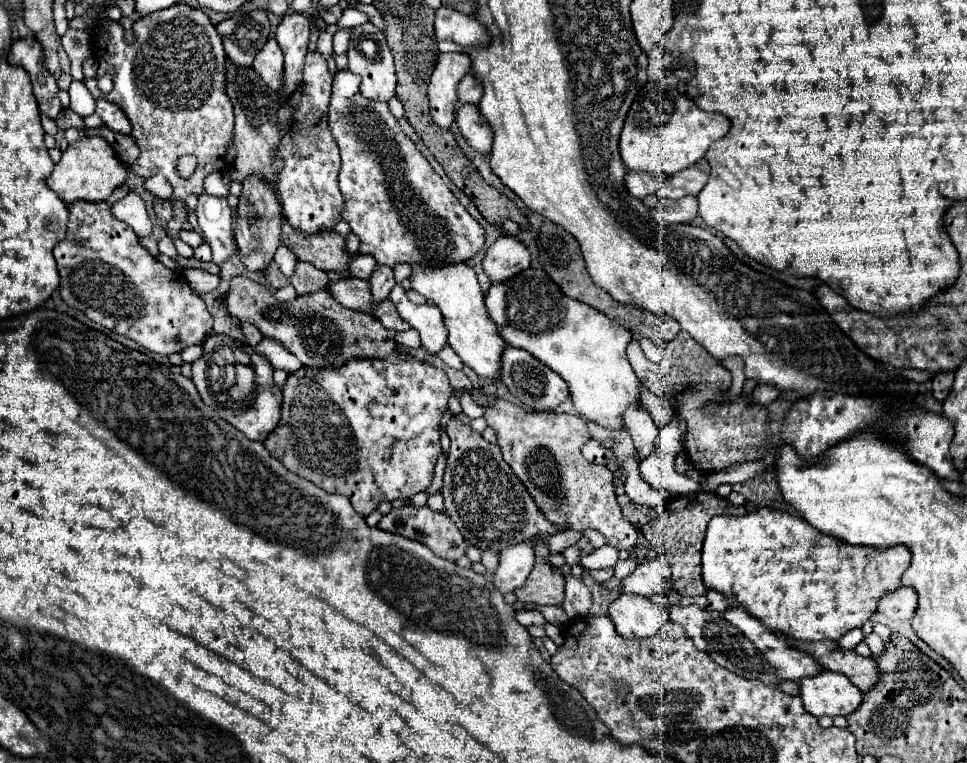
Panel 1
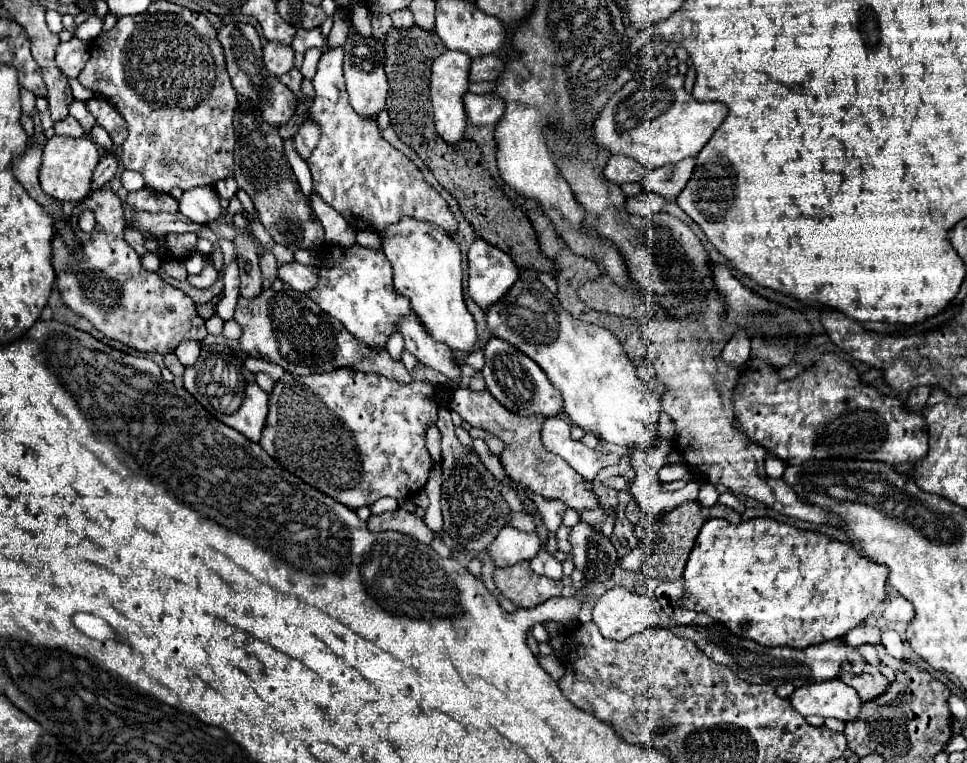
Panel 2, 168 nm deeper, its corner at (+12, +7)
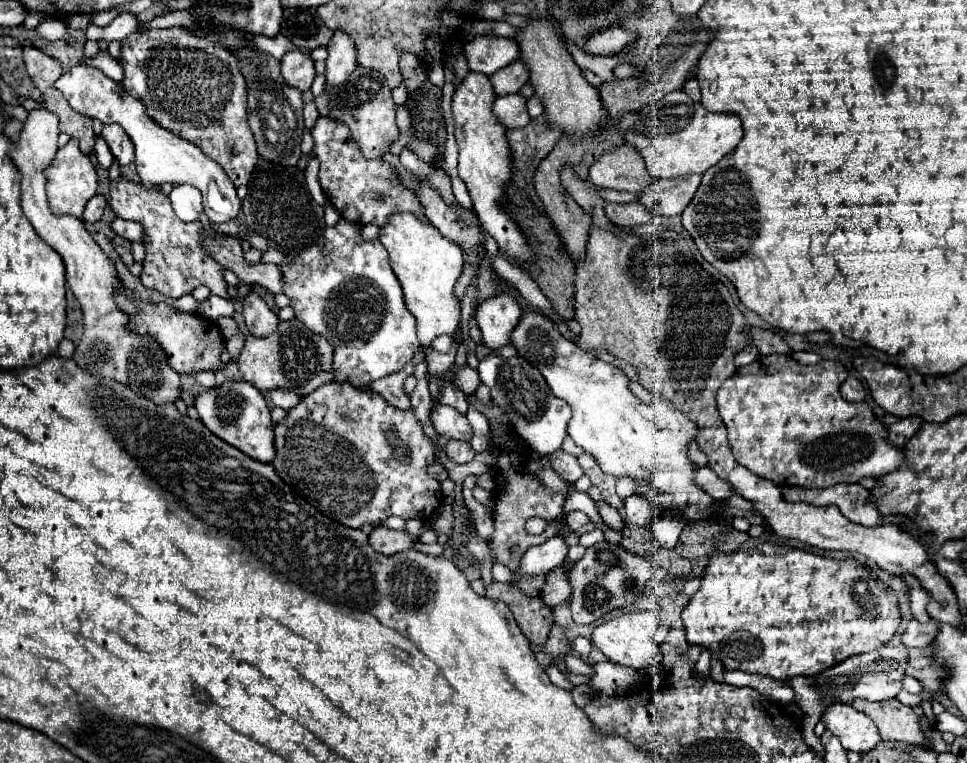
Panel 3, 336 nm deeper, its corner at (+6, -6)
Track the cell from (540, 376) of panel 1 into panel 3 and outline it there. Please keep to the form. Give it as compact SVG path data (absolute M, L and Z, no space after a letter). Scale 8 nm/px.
M488 356L486 360L480 360L478 364L478 374L482 384L490 388L492 402L502 408L502 412L508 416L508 422L512 428L538 452L538 454L550 454L554 450L560 450L564 438L566 438L566 428L570 420L570 406L554 398L550 386L546 384L544 376L530 366L524 358L514 356L514 358L500 358L500 356Z

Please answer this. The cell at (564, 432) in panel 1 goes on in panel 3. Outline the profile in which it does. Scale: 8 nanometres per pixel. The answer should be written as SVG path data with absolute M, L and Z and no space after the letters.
M438 406L432 410L432 422L438 434L444 434L448 438L456 440L472 440L472 426L464 414L458 414L452 406Z

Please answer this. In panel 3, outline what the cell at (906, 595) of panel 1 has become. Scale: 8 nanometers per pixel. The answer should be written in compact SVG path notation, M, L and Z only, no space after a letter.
M912 618L908 622L908 628L904 630L904 634L900 636L900 640L902 640L902 644L912 646L912 648L924 648L934 640L936 634L938 634L938 624L936 622L920 624L918 620Z

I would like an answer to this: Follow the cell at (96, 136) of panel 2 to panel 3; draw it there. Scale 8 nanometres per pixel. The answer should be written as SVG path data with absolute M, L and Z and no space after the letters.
M115 159L108 170L109 179L112 180L112 192L110 192L110 206L116 212L118 218L124 220L134 220L144 226L146 232L146 258L144 258L144 272L140 274L142 284L148 288L156 288L166 296L180 298L184 294L190 294L196 286L204 284L210 288L212 294L228 298L226 292L226 280L222 276L222 266L210 258L202 248L200 248L200 232L202 224L192 222L184 224L178 220L174 214L168 196L160 194L158 190L152 192L142 192L142 186L136 182L130 182L126 178L120 178L120 170Z

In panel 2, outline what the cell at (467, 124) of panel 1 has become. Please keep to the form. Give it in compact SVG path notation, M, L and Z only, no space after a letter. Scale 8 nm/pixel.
M466 93L464 97L470 125L494 125L504 115L504 101L492 93Z

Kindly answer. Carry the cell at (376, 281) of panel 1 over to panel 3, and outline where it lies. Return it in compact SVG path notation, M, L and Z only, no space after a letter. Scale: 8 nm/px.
M340 220L338 226L326 228L320 242L302 250L288 266L282 266L282 274L284 294L290 298L296 318L316 334L326 336L334 346L334 374L338 382L350 382L364 390L370 382L402 370L402 366L406 366L420 350L416 322L404 306L404 294L394 270L390 270L388 252L380 240L362 240L358 224Z

